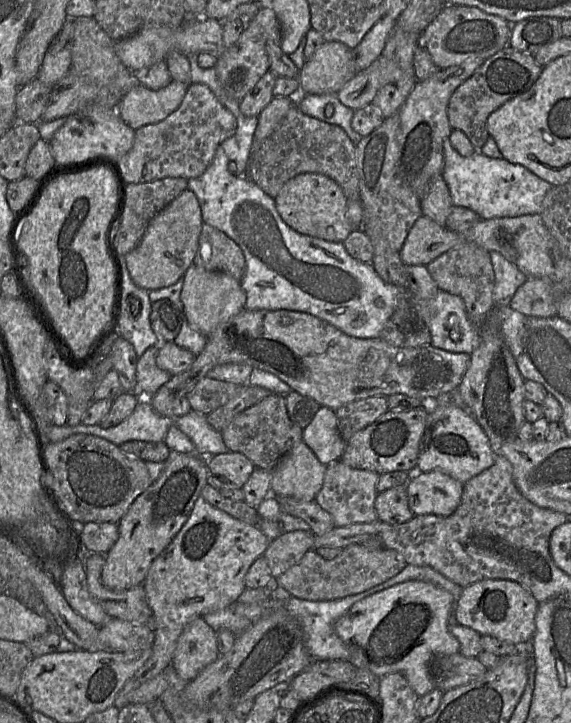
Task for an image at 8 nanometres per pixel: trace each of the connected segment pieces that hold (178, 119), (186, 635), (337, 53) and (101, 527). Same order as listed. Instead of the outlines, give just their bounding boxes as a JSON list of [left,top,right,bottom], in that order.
[[119,84,236,183],[172,617,218,682],[299,41,357,93],[78,522,119,553]]

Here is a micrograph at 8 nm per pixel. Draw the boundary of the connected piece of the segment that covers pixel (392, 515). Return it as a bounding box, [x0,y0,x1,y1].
[374,485,414,524]

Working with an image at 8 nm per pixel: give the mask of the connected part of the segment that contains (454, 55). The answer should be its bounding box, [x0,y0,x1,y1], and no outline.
[419,5,512,68]

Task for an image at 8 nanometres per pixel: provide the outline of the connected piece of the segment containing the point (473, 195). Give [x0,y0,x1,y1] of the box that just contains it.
[441,138,553,219]

